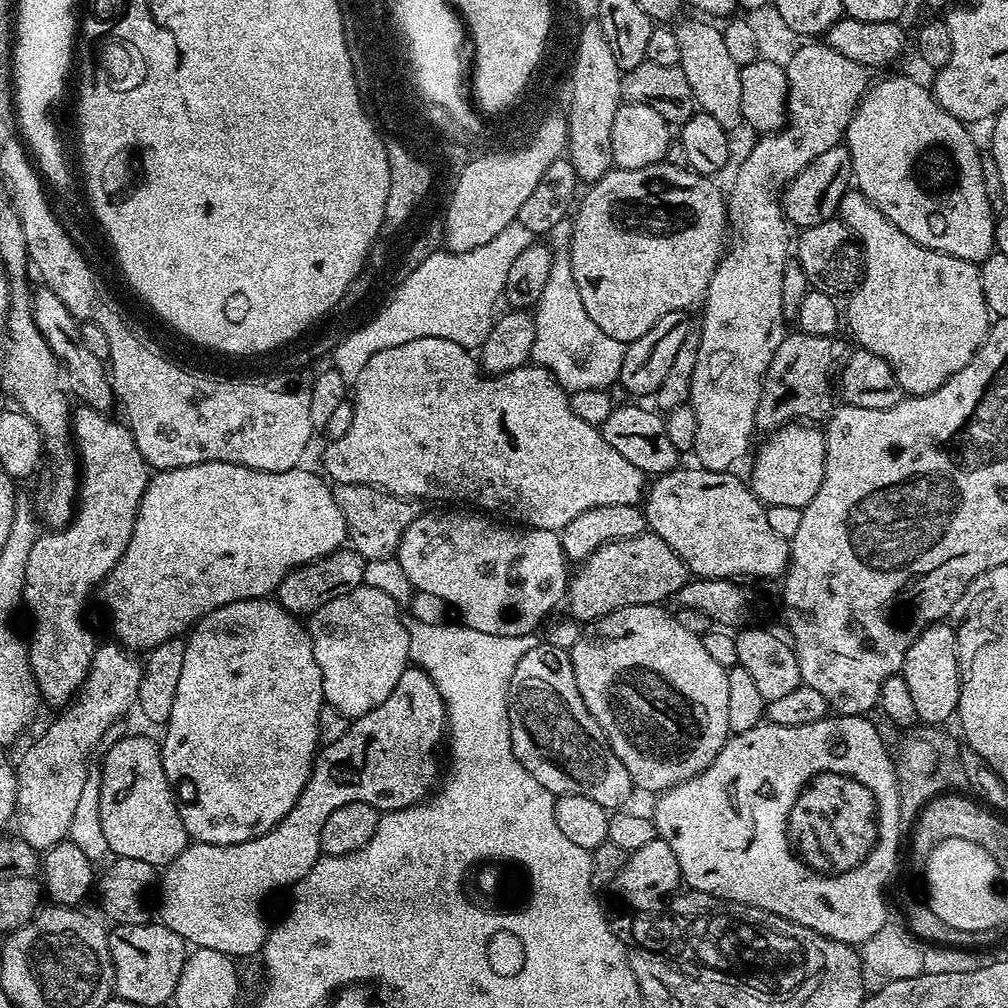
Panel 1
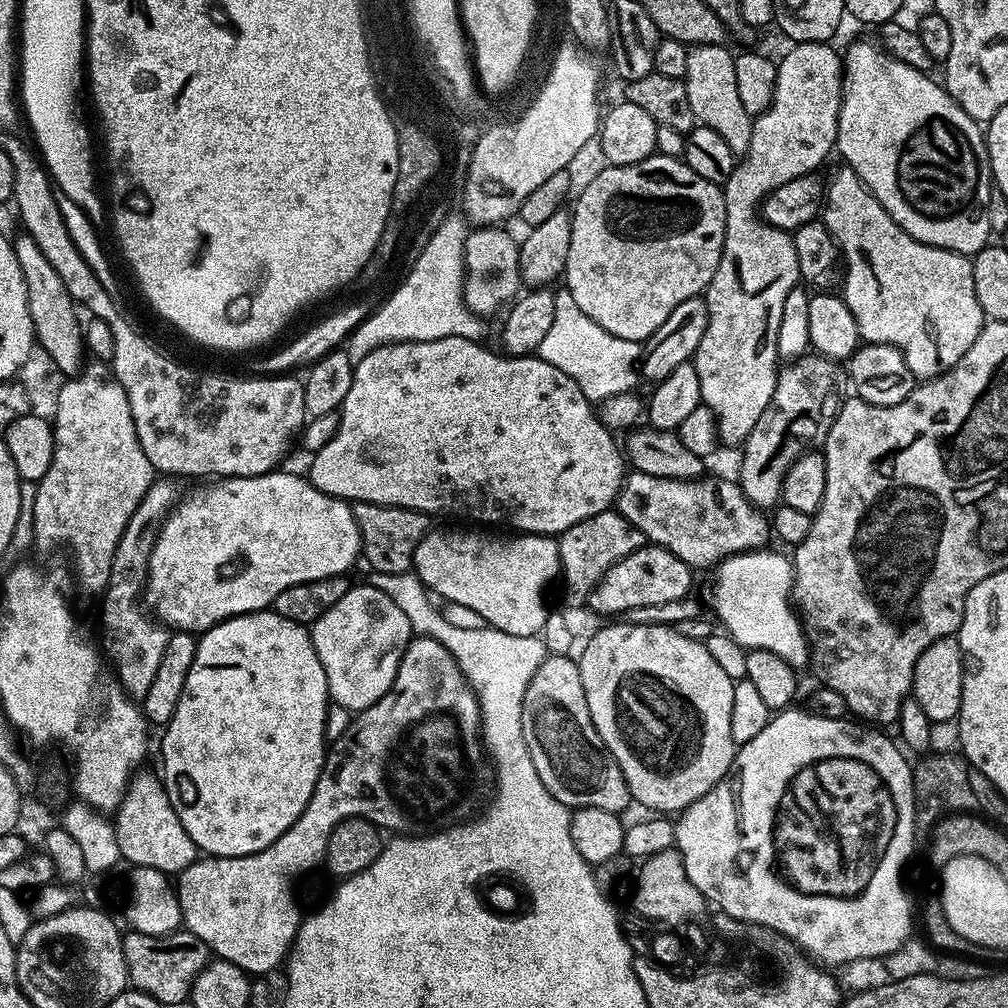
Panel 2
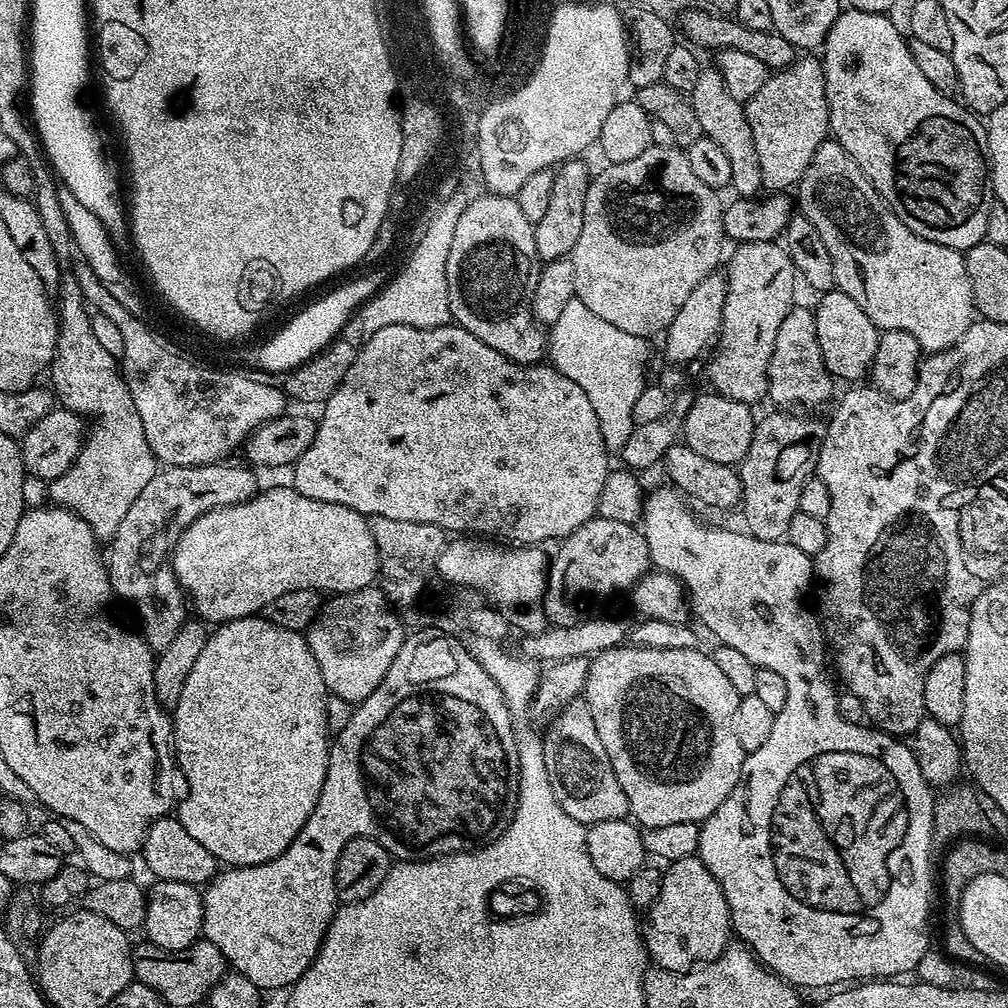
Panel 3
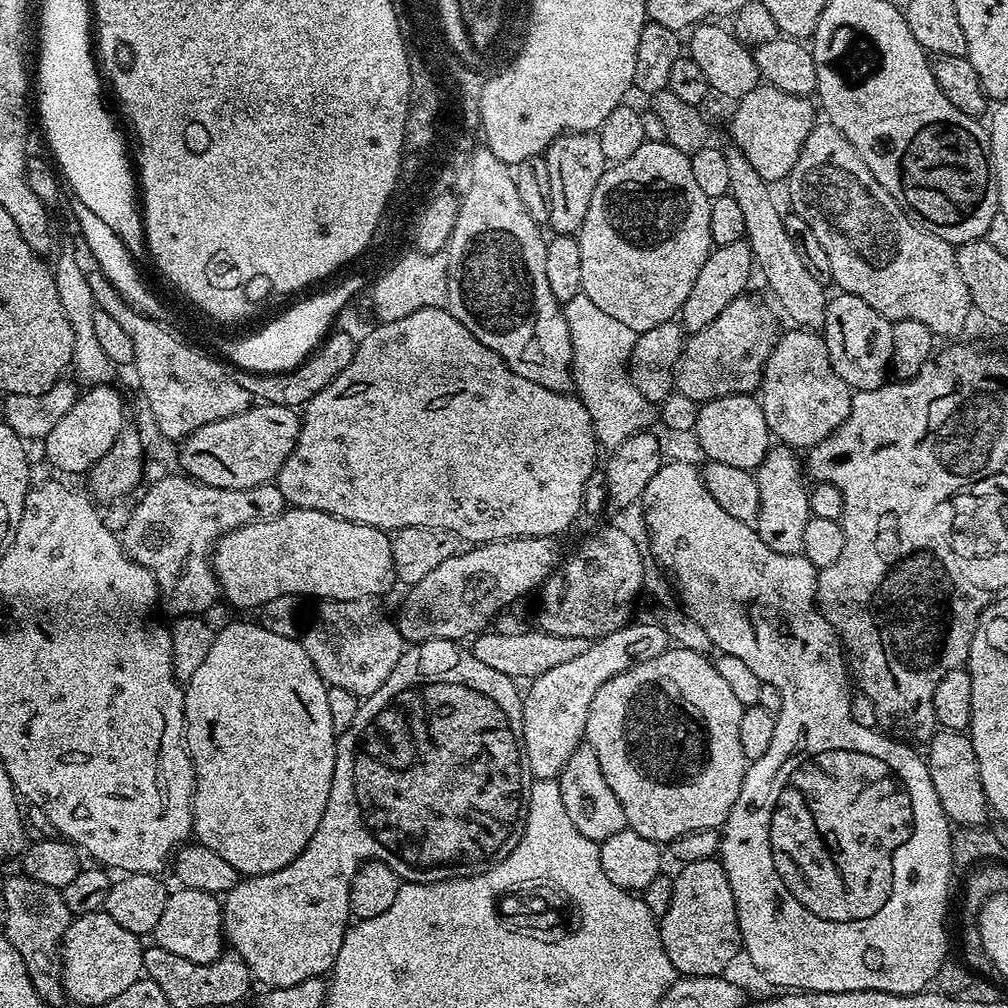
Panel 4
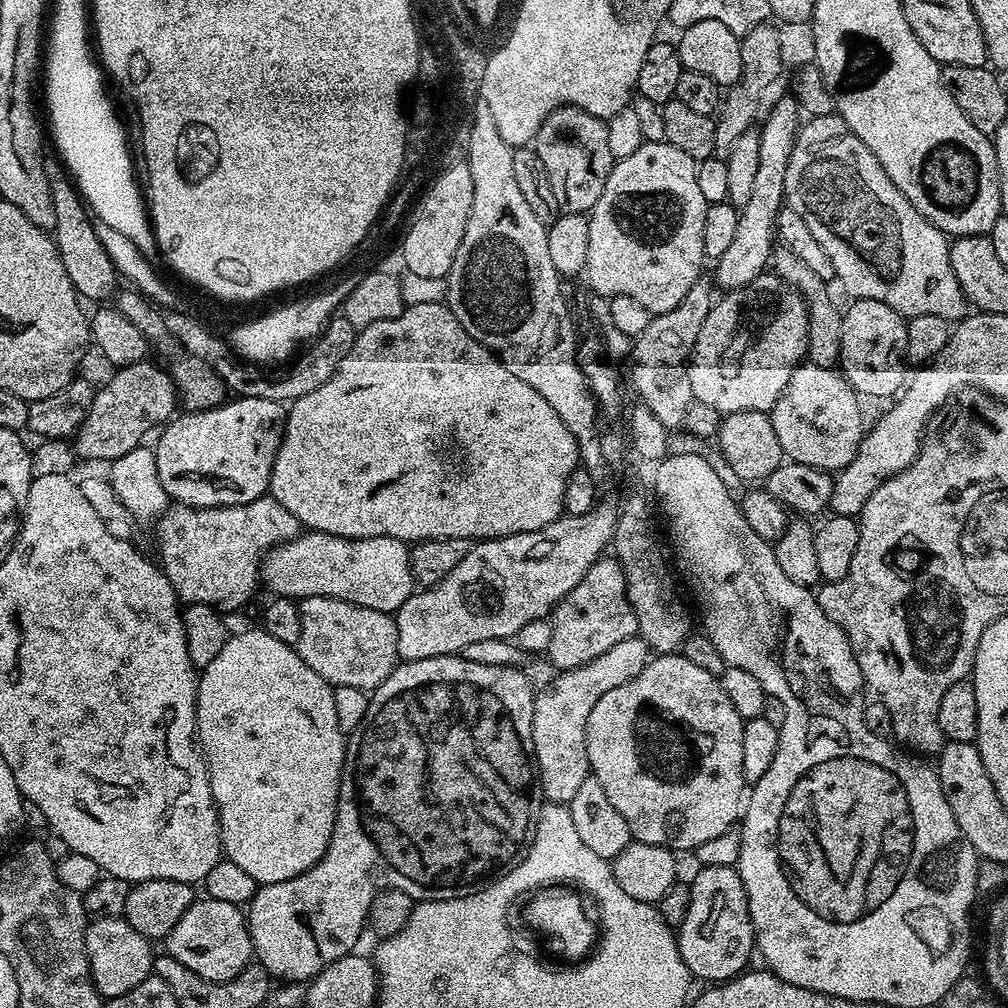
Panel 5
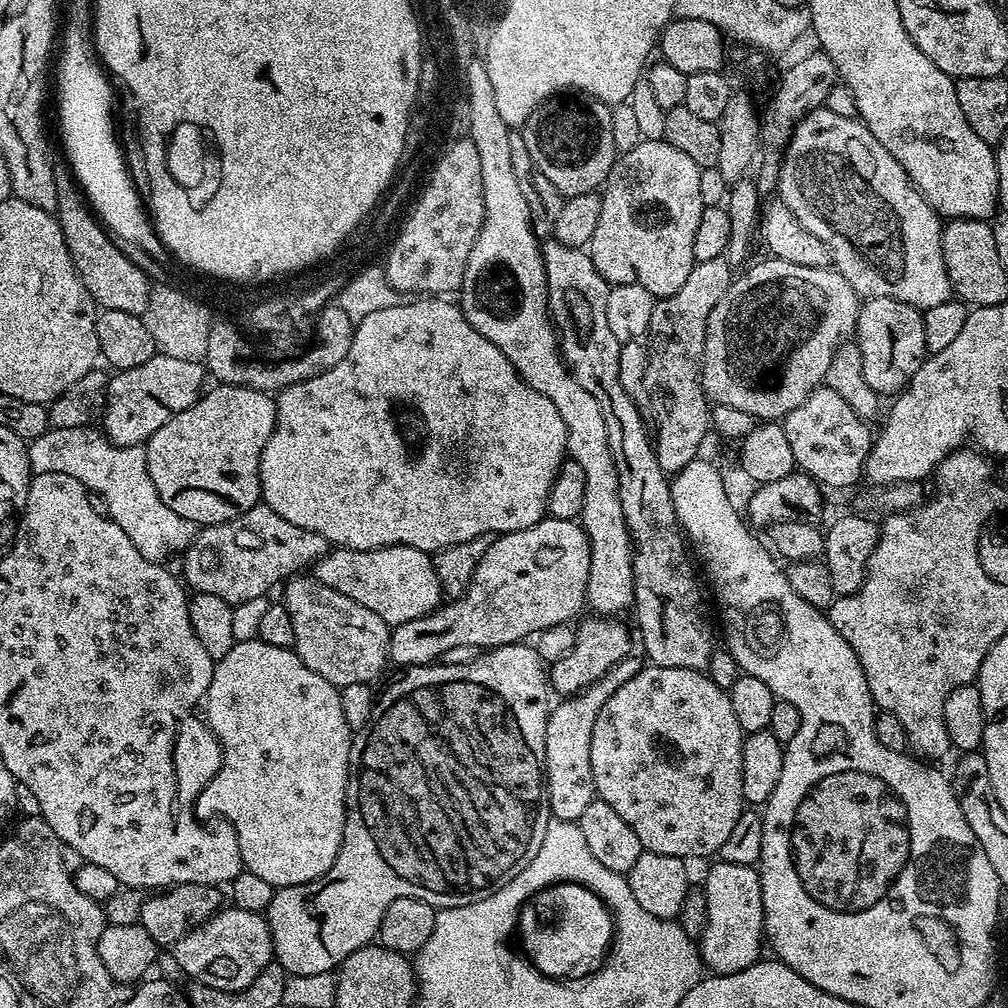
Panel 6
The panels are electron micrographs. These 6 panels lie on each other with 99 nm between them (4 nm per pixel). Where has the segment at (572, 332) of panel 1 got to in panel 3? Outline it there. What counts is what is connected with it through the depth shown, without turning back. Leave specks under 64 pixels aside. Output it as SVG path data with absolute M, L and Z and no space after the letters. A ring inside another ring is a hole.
M575 298L566 302L562 315L558 317L558 322L550 326L549 332L552 333L549 336L547 333L546 336L546 356L548 352L547 359L552 367L566 374L570 382L578 382L578 386L582 386L586 398L590 398L590 406L594 406L594 414L598 414L598 426L602 430L604 443L609 446L623 446L634 427L638 394L642 394L646 387L644 367L648 364L649 341L638 334L626 334L626 330L618 330L618 326L610 326L610 322L602 322L602 318L594 314L594 310L586 307L586 302Z

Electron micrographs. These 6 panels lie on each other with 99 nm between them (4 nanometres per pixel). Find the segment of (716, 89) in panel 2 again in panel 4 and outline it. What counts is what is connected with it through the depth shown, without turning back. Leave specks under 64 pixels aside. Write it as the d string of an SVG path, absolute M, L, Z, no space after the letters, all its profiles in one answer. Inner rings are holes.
M732 146L725 151L724 157L726 171L730 177L728 190L742 210L746 243L752 247L759 275L760 272L764 275L769 290L776 295L777 302L792 319L793 325L819 329L824 322L824 307L828 305L830 299L829 293L824 293L827 292L825 285L814 282L806 262L800 256L800 249L795 239L786 230L781 209L776 209L776 204L772 201L769 185L761 178L760 172L754 166L750 166L746 154L742 154L739 148Z

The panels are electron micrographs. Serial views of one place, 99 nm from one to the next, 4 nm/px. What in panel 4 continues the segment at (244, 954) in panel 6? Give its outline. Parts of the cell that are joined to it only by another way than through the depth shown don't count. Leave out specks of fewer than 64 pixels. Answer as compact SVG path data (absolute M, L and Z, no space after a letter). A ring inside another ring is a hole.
M183 886L177 889L177 892L176 889L169 891L166 910L162 910L162 918L158 918L154 933L155 947L170 950L170 954L178 954L178 958L199 964L209 964L220 959L220 953L226 948L221 901L211 892Z

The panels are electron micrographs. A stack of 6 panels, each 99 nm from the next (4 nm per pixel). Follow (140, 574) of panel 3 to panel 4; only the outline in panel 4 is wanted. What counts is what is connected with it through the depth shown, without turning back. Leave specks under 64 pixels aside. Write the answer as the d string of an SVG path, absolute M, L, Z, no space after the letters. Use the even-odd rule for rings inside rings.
M165 474L160 480L153 480L139 493L140 501L132 508L132 513L128 516L128 521L124 524L124 529L119 529L118 535L120 537L120 545L124 547L124 552L134 562L138 562L142 567L148 568L150 574L154 578L156 583L157 593L168 603L168 608L172 611L172 614L176 616L199 616L207 613L207 608L212 608L216 604L216 599L221 599L222 593L220 591L220 583L216 581L216 573L213 571L213 549L216 542L224 535L225 532L229 532L231 528L240 528L244 524L250 523L251 520L257 519L261 515L260 508L272 508L273 513L283 512L286 507L286 501L284 495L280 492L280 488L274 482L267 484L259 484L258 486L250 486L249 488L243 488L242 490L234 490L233 488L223 488L222 486L210 486L204 484L200 480L194 480L190 476L183 474Z

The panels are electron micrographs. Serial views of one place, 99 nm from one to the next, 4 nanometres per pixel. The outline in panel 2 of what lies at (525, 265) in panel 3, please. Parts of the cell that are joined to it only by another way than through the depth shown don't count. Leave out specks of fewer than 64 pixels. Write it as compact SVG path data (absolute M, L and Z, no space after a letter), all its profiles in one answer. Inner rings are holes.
M482 226L473 229L474 232L471 231L465 237L464 303L479 316L487 316L486 314L496 312L500 307L503 309L509 302L517 299L522 288L520 246L517 237L512 237L502 229L500 226Z

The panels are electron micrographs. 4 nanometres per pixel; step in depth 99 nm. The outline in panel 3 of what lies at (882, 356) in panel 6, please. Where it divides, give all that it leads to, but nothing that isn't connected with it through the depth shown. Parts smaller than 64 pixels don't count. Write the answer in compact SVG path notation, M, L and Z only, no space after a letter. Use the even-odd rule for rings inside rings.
M833 290L823 293L817 300L820 301L814 304L814 311L816 313L816 325L818 326L818 346L822 346L822 358L826 362L828 371L832 373L837 381L863 381L860 379L863 376L865 379L872 367L874 350L878 350L881 329L877 328L874 322L870 322L869 316L866 315L866 310L862 310L862 306L858 306L858 302L854 302L854 298L850 298L845 292Z

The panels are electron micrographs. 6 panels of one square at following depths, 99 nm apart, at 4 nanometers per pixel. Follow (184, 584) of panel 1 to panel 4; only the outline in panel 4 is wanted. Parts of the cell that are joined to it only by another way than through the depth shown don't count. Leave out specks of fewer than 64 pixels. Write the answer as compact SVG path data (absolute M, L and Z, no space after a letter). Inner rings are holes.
M297 506L285 507L283 512L277 512L269 515L269 520L265 518L257 518L251 520L250 523L244 524L240 528L231 528L229 532L225 532L223 536L216 542L213 549L213 571L216 573L216 581L220 583L220 591L223 599L229 600L236 608L252 608L259 610L263 604L270 602L270 598L278 598L279 596L294 596L303 598L303 596L324 596L325 601L330 600L362 600L365 598L375 597L376 591L384 584L387 576L393 575L392 571L392 555L390 554L390 546L392 545L392 537L383 528L371 528L368 524L359 524L354 520L347 520L345 516L334 516L331 512L324 512L320 508L300 508Z

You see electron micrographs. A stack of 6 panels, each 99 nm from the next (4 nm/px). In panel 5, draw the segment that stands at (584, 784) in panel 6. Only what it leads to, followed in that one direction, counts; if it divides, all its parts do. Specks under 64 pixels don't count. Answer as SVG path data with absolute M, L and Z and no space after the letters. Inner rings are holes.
M639 635L623 639L617 645L600 654L598 658L582 665L580 668L570 668L559 671L556 678L544 689L536 692L534 702L534 754L538 765L538 783L543 799L550 804L571 804L574 794L578 794L578 786L590 778L588 767L588 751L586 750L586 722L590 718L590 710L598 703L598 698L606 694L606 690L614 690L623 682L634 678L640 673L651 659L652 651L647 642Z

